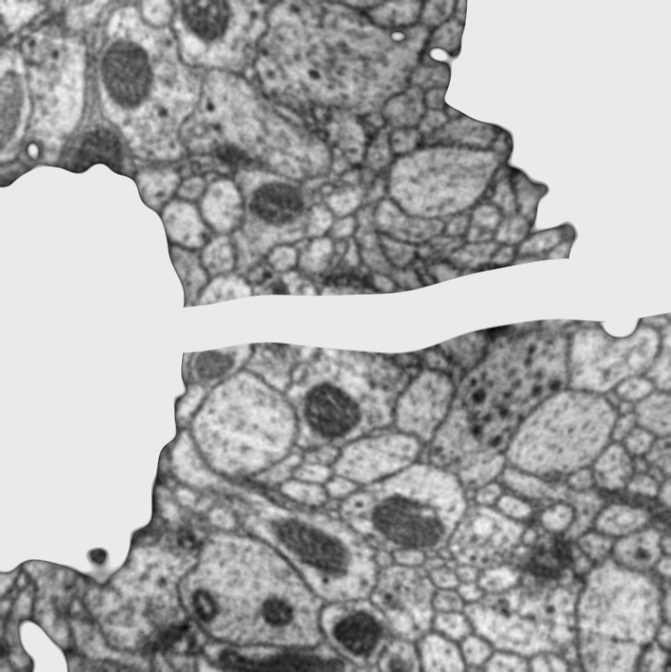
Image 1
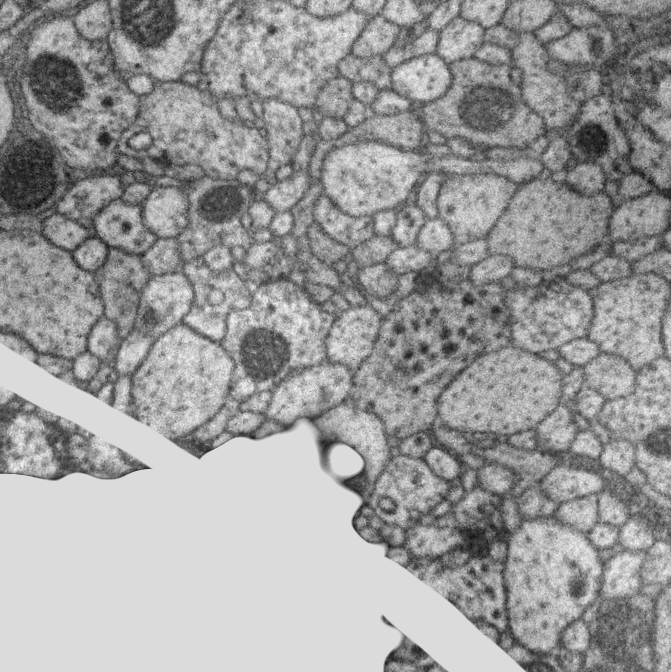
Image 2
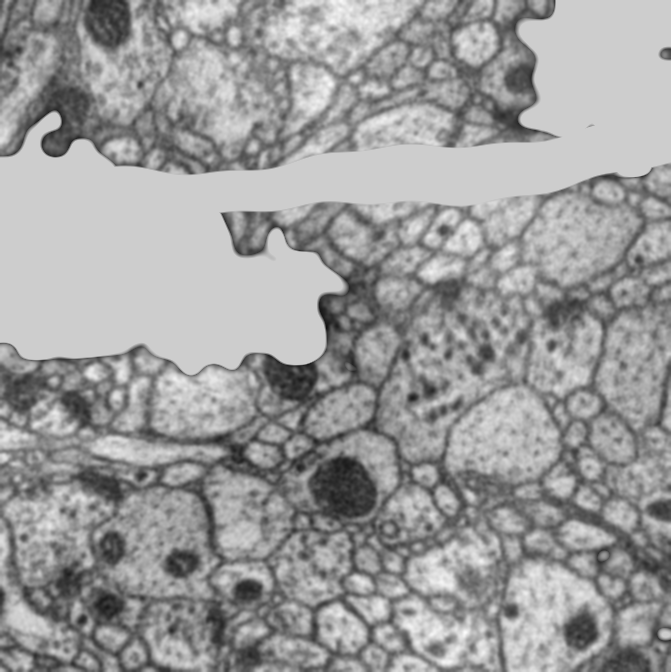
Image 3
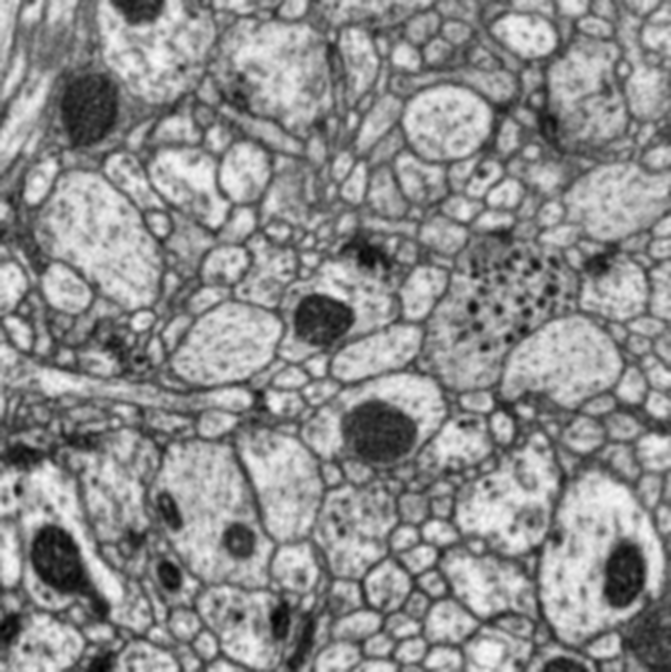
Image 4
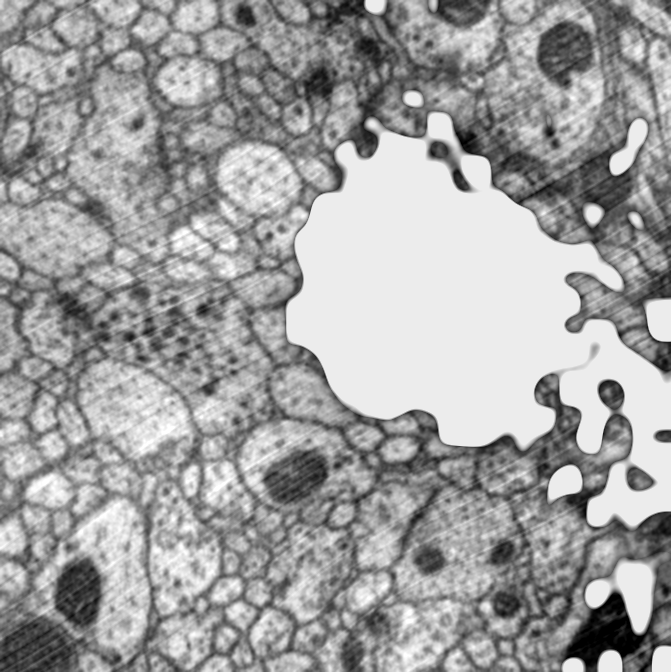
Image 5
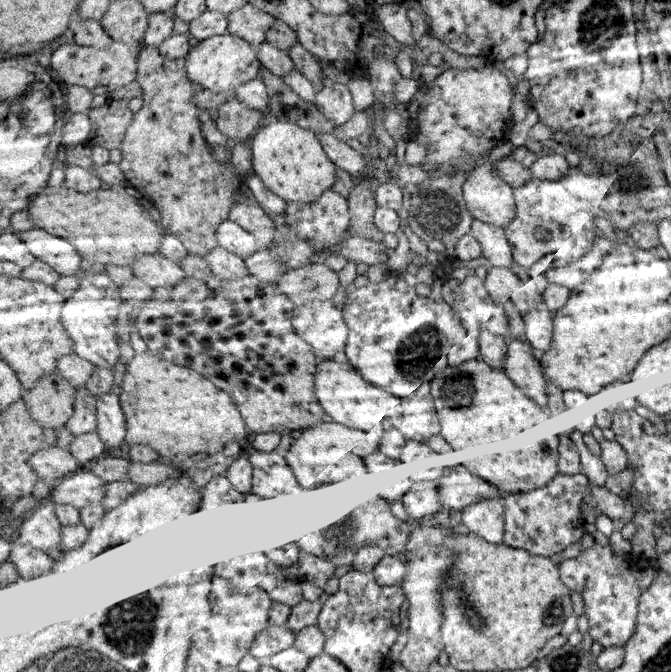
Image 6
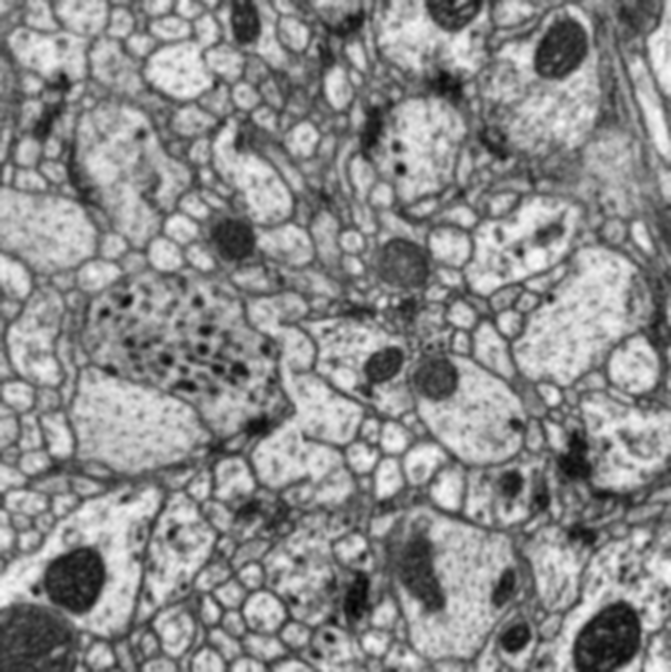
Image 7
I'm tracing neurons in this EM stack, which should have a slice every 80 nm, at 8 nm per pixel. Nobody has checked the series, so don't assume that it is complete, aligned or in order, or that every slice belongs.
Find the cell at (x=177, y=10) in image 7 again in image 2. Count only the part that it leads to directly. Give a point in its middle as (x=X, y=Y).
(x=400, y=9)

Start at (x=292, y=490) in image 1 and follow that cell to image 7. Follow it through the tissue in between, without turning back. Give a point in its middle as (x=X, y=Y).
(x=386, y=479)

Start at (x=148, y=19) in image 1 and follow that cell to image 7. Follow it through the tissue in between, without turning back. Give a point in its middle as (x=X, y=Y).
(x=508, y=12)

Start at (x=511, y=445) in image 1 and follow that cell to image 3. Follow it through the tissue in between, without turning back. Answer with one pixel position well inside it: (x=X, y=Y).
(x=514, y=438)

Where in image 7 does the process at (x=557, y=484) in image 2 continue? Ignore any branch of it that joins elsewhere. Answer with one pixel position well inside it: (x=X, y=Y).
(x=28, y=502)

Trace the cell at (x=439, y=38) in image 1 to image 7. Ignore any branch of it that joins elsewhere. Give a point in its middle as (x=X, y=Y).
(x=228, y=64)

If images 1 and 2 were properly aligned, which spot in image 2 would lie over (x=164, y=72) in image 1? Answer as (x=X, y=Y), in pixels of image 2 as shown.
(x=102, y=86)

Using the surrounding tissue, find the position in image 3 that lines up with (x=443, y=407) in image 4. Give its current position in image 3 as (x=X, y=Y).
(x=398, y=473)

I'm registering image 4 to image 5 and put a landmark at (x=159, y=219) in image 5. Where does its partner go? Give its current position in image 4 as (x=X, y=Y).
(x=533, y=170)

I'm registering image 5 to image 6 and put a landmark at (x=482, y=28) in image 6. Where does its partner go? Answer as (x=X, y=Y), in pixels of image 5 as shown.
(x=434, y=38)

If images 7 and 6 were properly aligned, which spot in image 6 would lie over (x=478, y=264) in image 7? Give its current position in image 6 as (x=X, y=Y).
(x=517, y=223)

